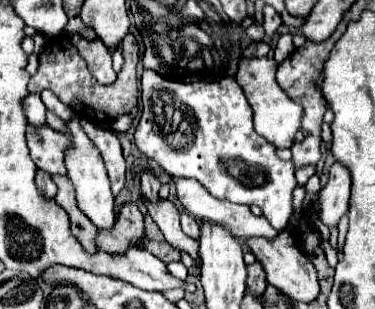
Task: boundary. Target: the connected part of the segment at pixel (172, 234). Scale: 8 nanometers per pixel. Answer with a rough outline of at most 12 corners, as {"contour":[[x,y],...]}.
{"contour":[[169,200],[149,202],[149,216],[165,240],[199,260],[197,240],[183,234],[179,210]]}

